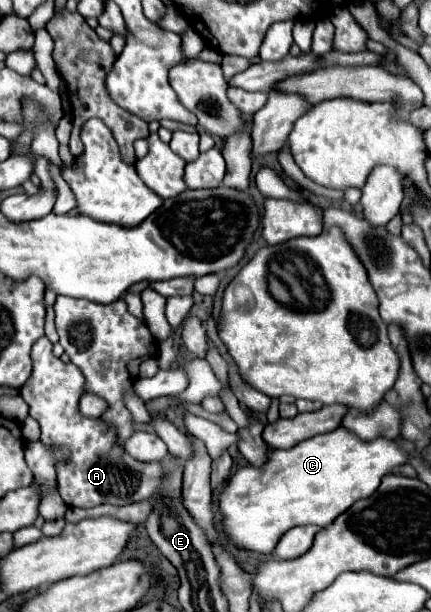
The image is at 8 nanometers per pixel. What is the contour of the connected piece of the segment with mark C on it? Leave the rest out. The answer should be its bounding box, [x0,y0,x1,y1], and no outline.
[219,426,409,554]

